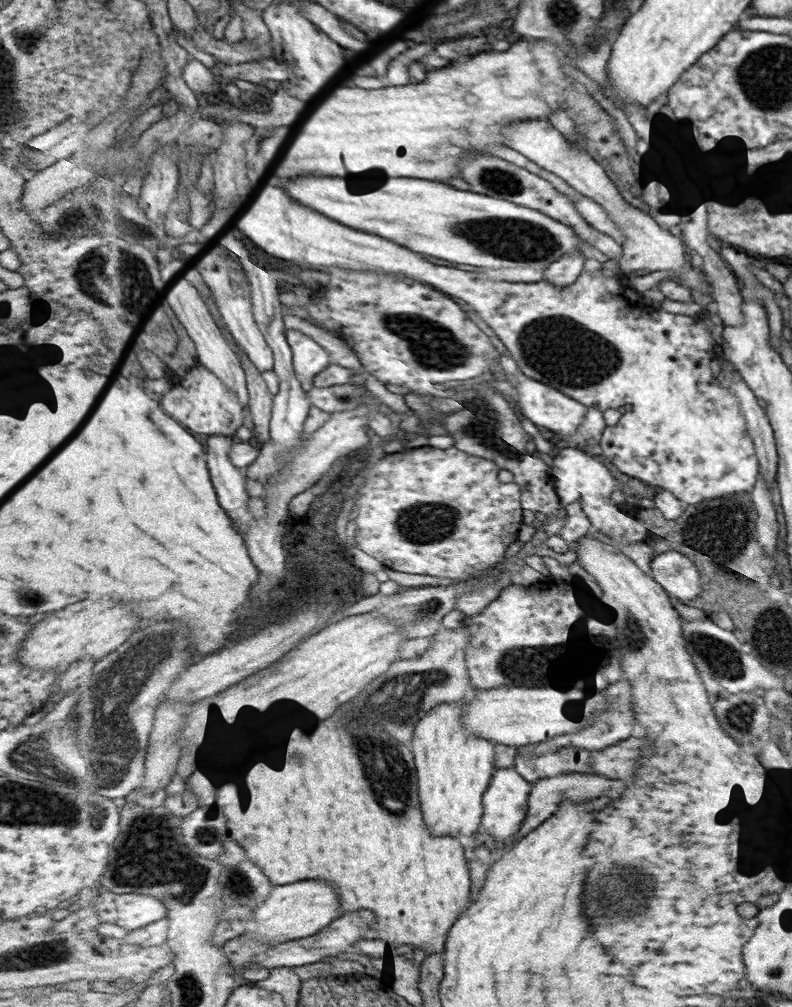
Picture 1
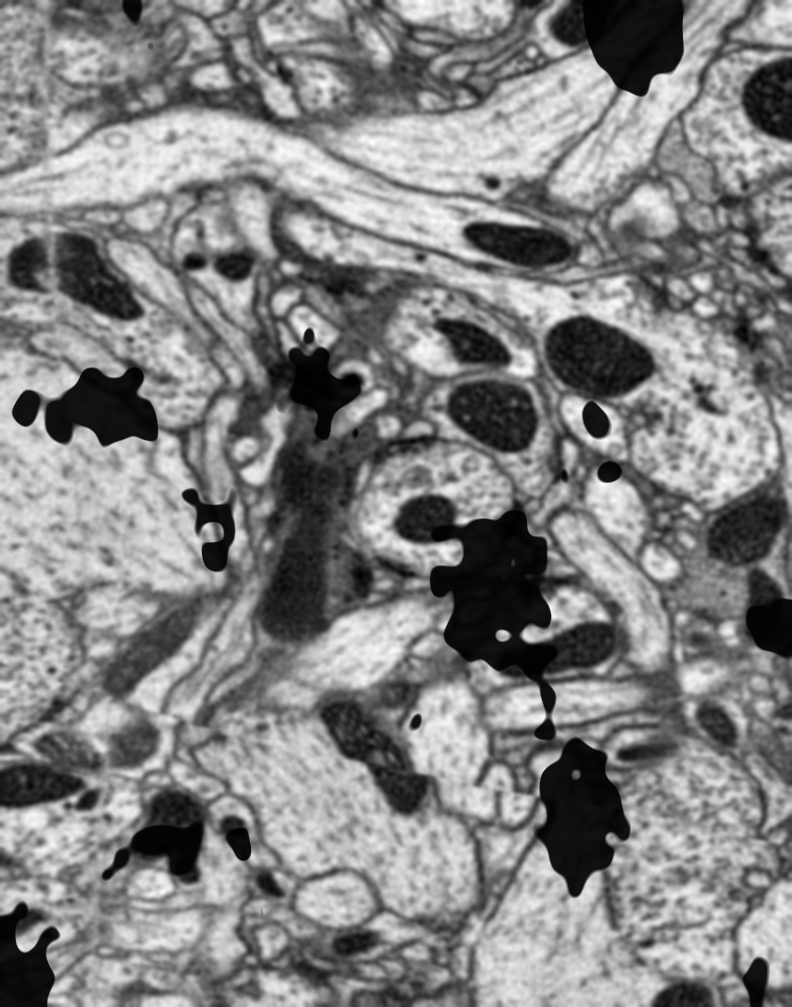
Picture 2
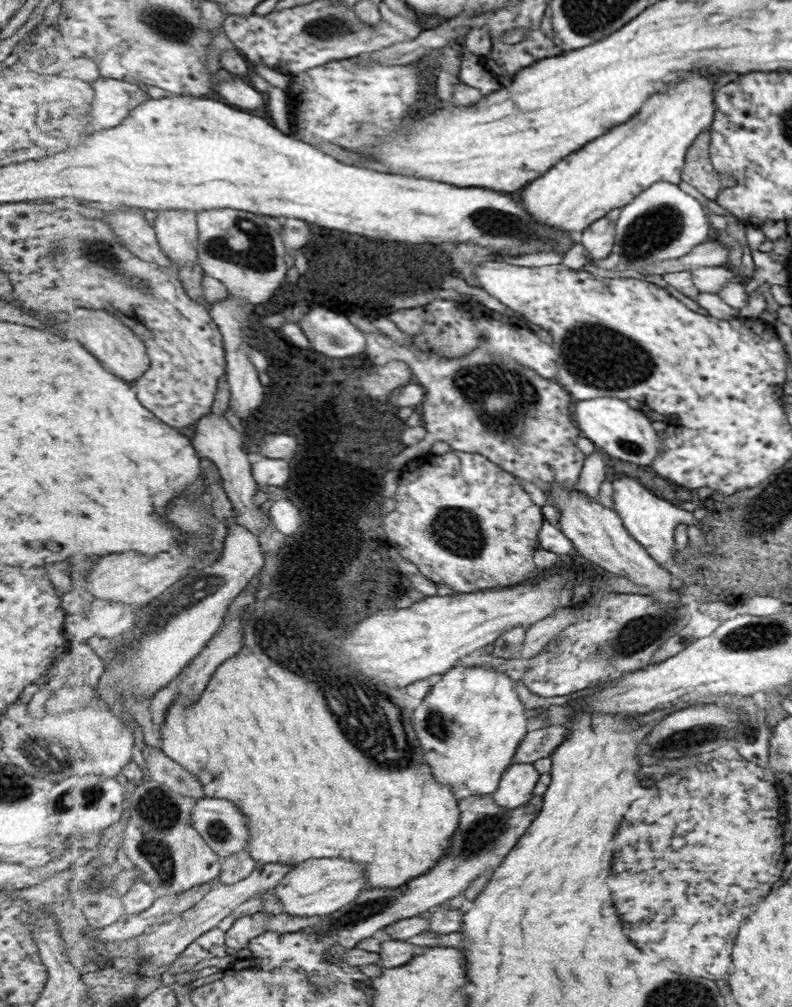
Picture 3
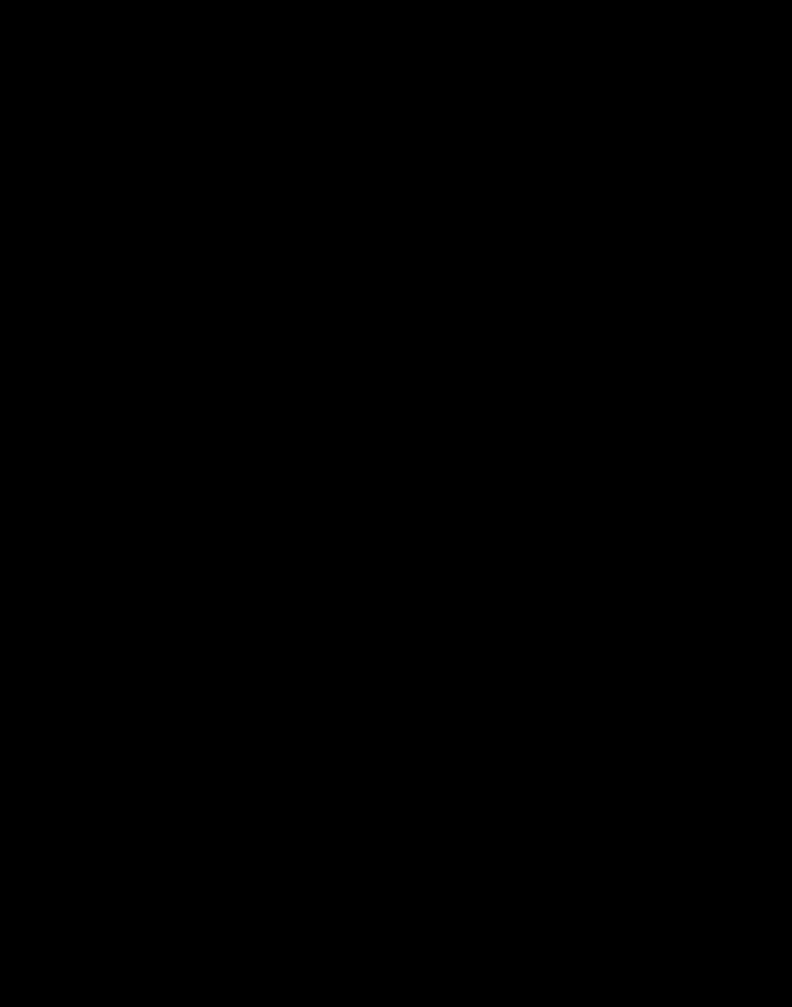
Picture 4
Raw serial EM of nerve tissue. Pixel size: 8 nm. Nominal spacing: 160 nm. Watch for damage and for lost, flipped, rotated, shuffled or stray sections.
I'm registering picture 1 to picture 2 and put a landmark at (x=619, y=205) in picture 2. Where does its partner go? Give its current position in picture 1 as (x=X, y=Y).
(x=605, y=193)

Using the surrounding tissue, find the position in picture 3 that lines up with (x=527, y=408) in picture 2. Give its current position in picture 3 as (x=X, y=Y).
(x=531, y=408)

